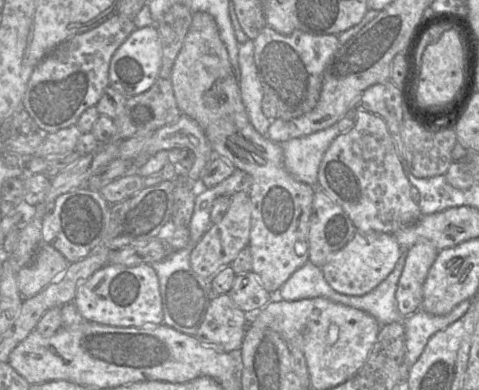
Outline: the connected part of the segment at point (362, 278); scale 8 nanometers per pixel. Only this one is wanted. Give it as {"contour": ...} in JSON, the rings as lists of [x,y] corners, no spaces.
{"contour":[[[379,231],[358,232],[321,267],[327,283],[338,293],[362,296],[376,288],[394,269],[402,247],[393,234]]]}

